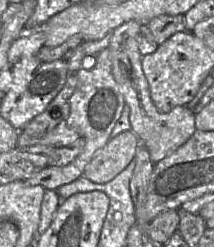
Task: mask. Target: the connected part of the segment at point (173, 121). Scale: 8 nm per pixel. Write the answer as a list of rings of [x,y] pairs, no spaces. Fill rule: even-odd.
[[[134,20],[121,24],[112,31],[108,48],[112,62],[113,77],[122,93],[125,105],[130,109],[130,124],[132,131],[138,136],[139,142],[145,145],[150,154],[151,161],[156,164],[182,146],[193,135],[197,128],[195,125],[195,113],[186,105],[175,106],[168,112],[160,112],[153,104],[150,97],[149,86],[141,66],[142,55],[138,50],[136,42],[136,36],[140,27],[141,24]]]

